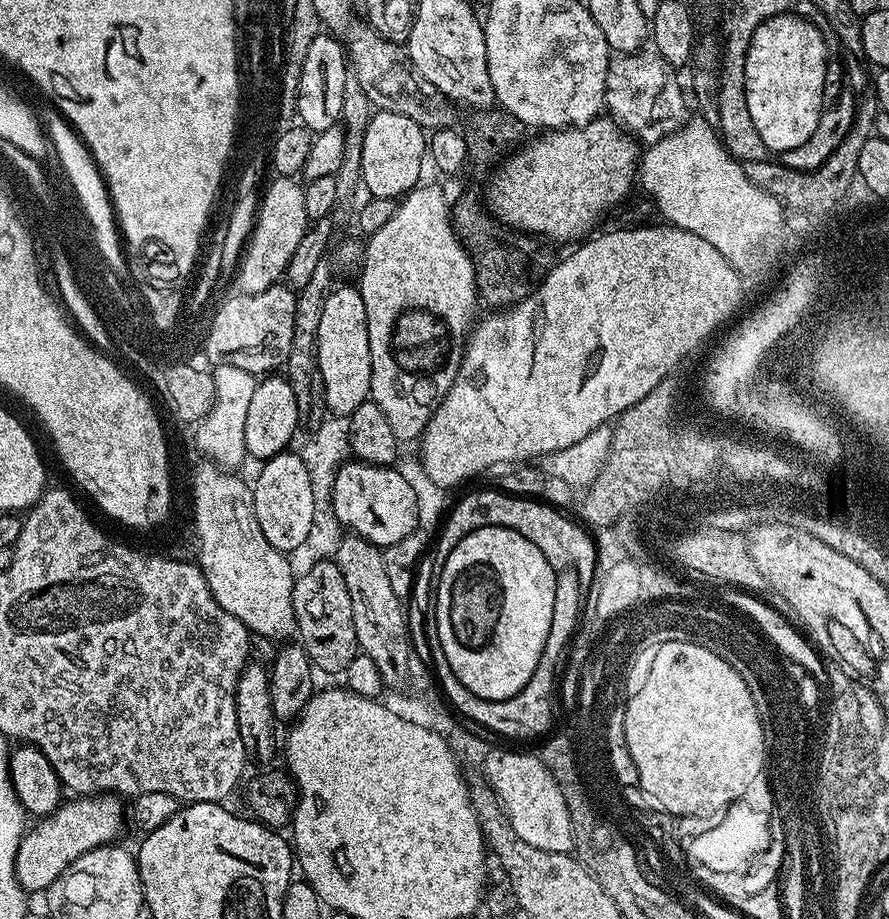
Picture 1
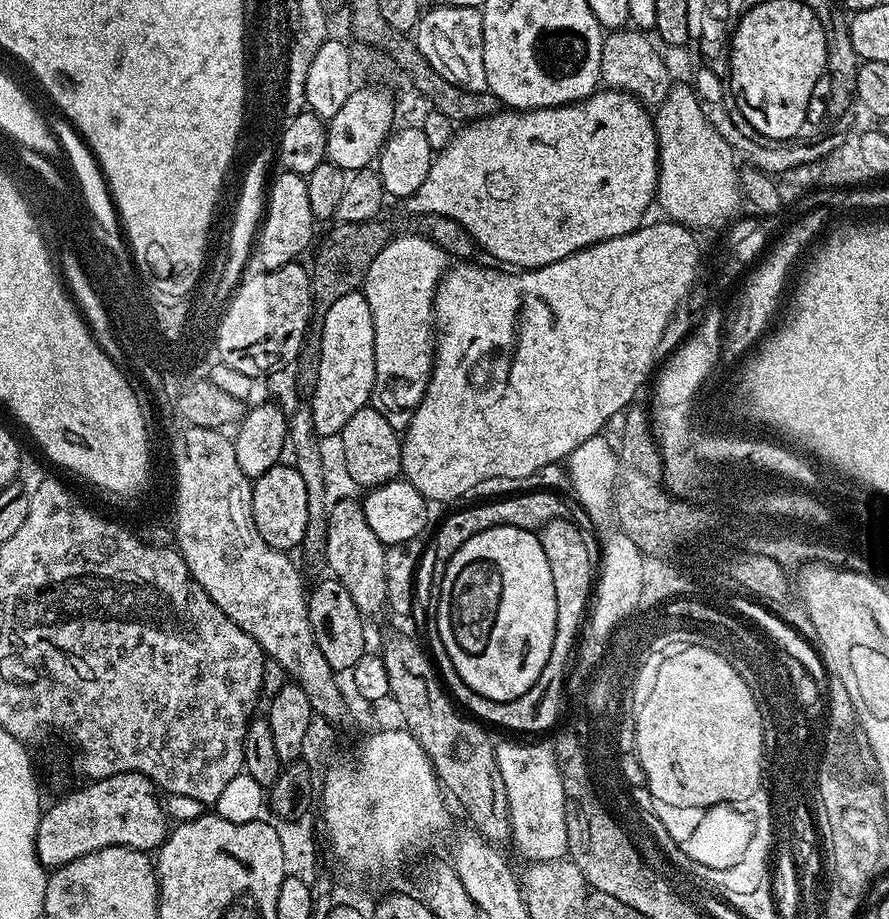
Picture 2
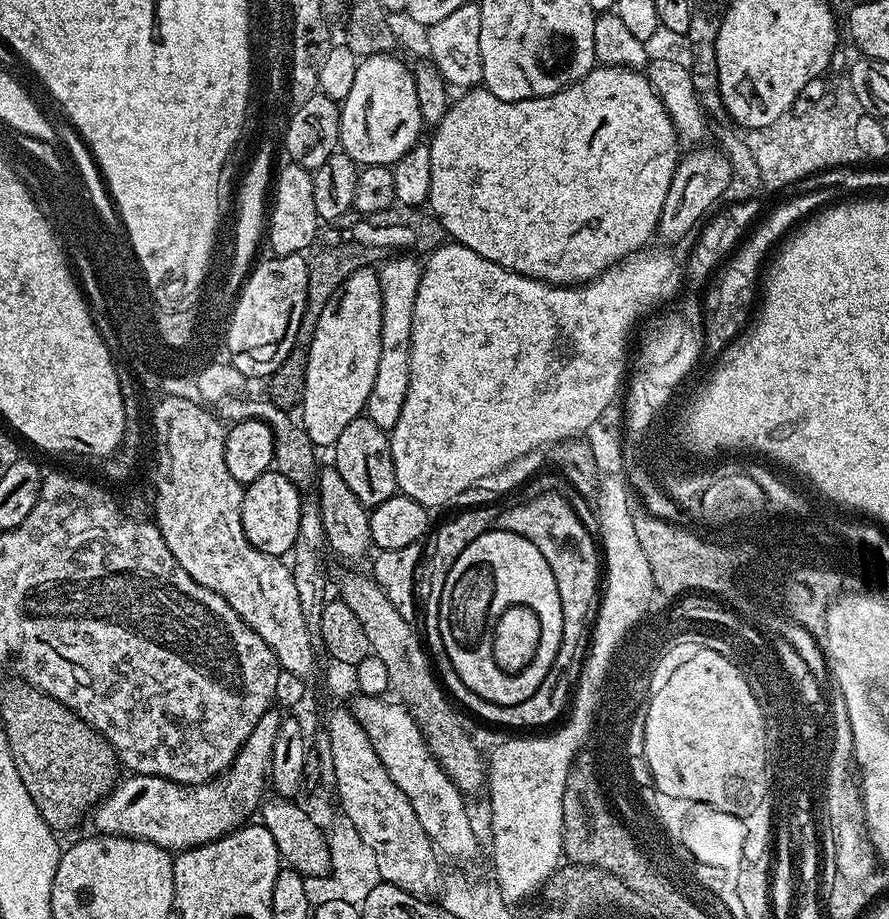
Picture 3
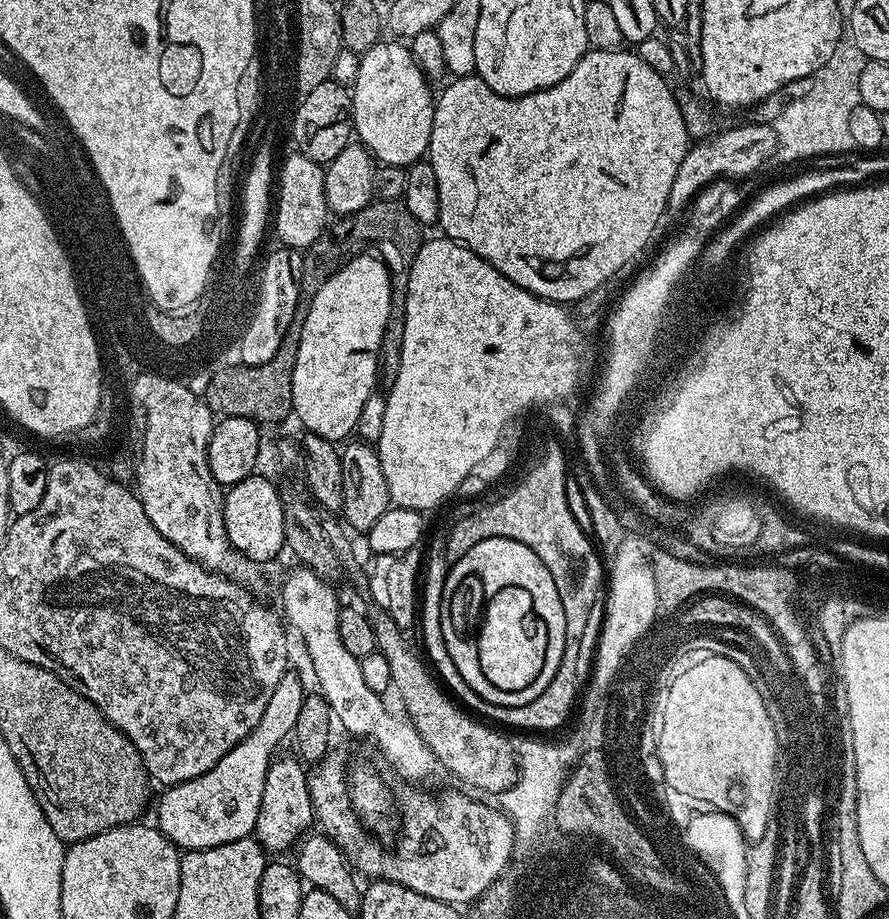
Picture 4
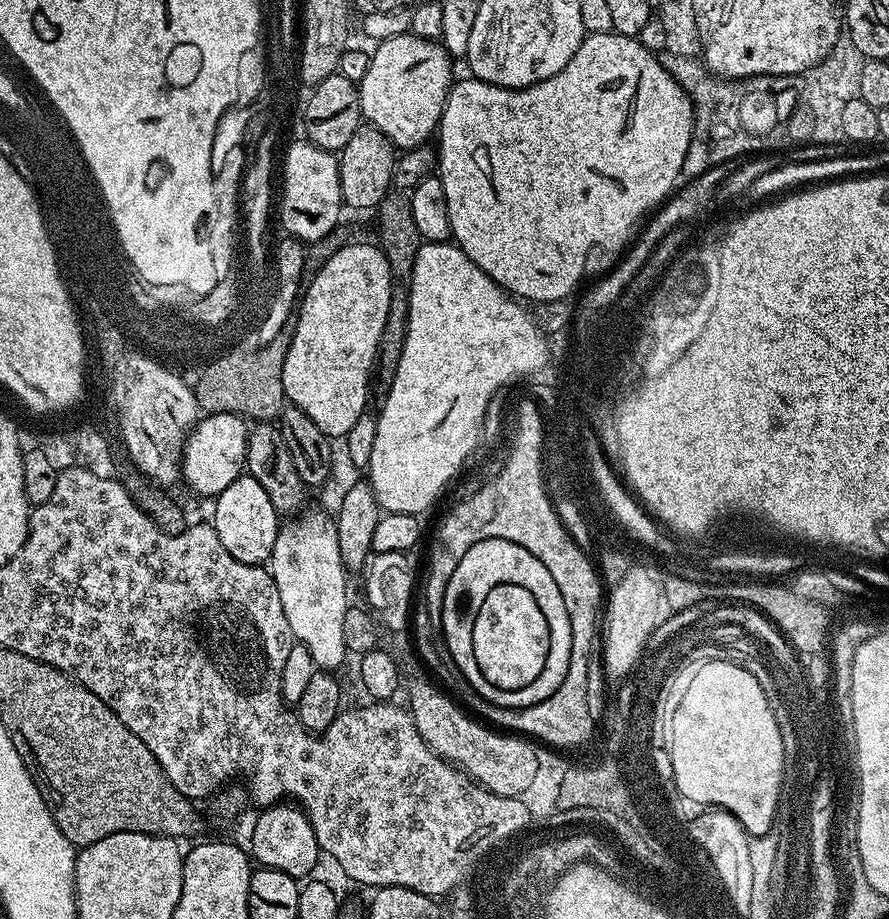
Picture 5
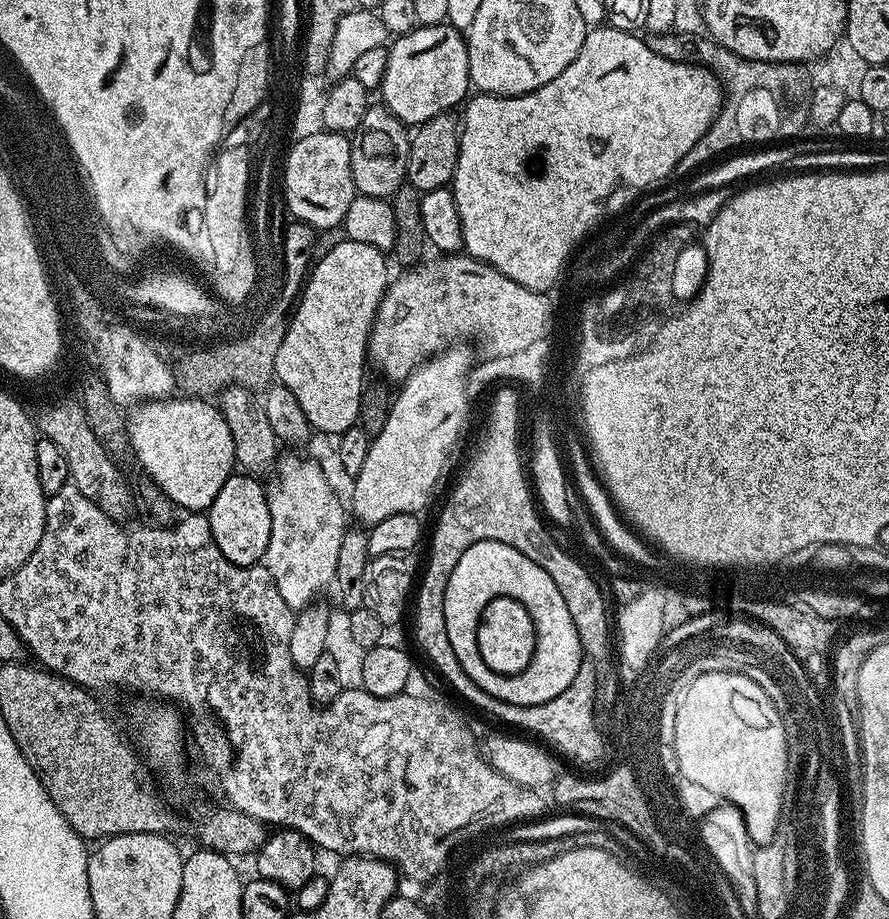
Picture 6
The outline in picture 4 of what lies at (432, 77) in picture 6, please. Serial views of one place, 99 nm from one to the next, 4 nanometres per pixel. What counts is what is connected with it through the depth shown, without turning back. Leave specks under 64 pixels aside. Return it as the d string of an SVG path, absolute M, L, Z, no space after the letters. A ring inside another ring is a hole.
M377 42L372 48L362 53L360 58L360 65L358 66L358 78L350 85L350 91L352 94L352 126L354 129L354 136L359 143L363 144L373 157L381 165L392 165L394 167L400 167L407 169L408 165L415 164L416 161L425 159L428 154L428 147L430 146L430 130L434 126L434 110L436 109L434 103L434 92L430 87L428 80L422 74L422 70L418 66L418 62L414 62L412 57L411 47L402 45L400 42L392 42L396 44L384 44L384 42Z

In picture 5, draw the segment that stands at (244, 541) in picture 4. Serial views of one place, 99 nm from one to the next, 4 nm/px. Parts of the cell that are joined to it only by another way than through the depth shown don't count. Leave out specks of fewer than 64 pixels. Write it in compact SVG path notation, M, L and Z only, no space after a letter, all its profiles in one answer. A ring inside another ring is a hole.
M247 474L239 476L230 482L230 486L226 486L226 490L222 490L220 496L215 497L214 504L216 509L212 512L210 523L222 546L226 546L226 550L230 550L230 554L243 564L260 566L271 561L282 520L277 516L266 490L258 486L256 479Z

